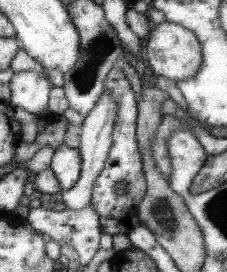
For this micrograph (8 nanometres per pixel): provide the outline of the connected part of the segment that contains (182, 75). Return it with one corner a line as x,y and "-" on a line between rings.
165,21
165,23
153,27
153,33
149,35
149,43
147,43
147,57
149,57
149,65
153,67
155,75
163,75
167,79
173,79
175,83
197,77
203,67
203,61
205,61
203,43
195,35
195,31
191,31
183,25
177,25
173,21

